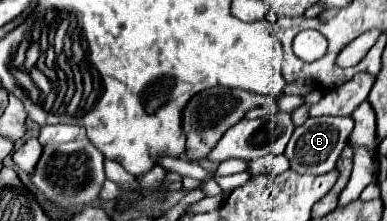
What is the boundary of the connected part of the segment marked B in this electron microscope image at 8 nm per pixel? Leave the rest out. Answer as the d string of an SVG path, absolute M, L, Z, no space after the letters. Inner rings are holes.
M316 117L316 119L308 119L302 127L294 129L294 135L292 135L290 143L286 145L284 155L288 157L290 167L296 173L312 173L312 175L328 173L336 167L338 155L346 147L346 139L348 139L352 129L354 129L352 117Z

